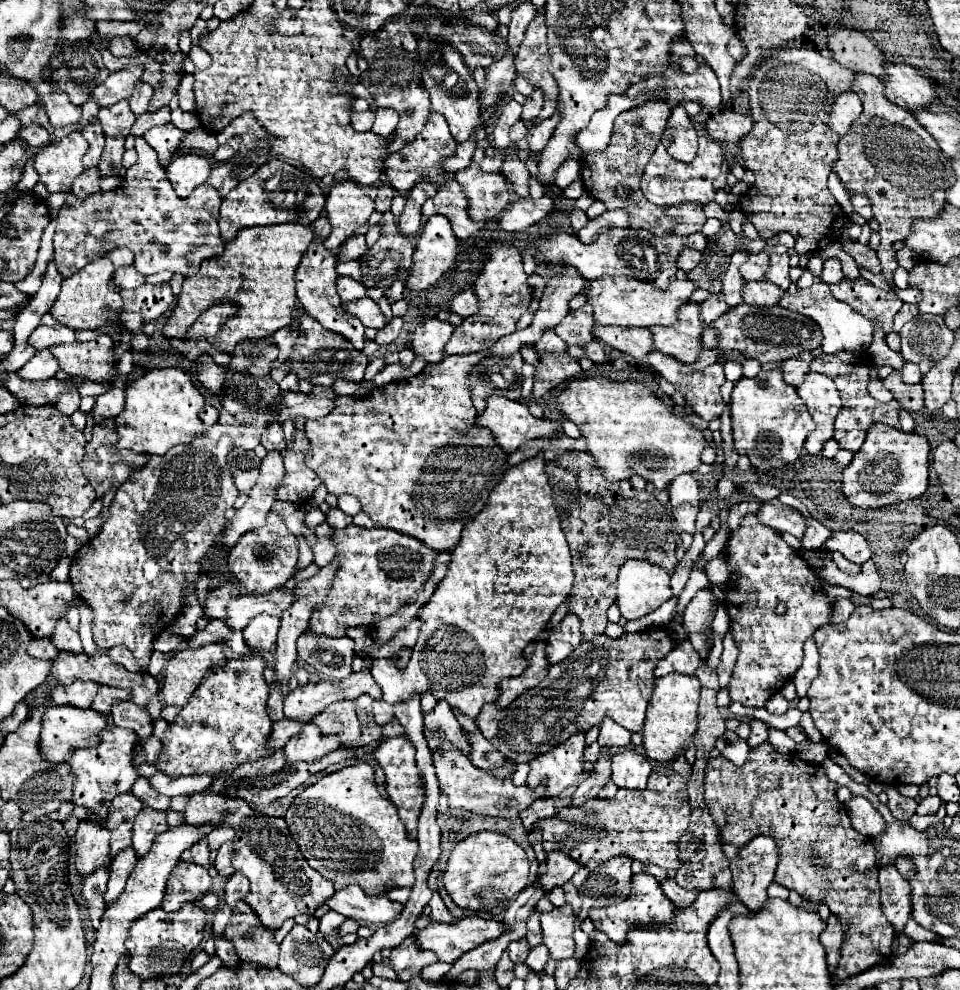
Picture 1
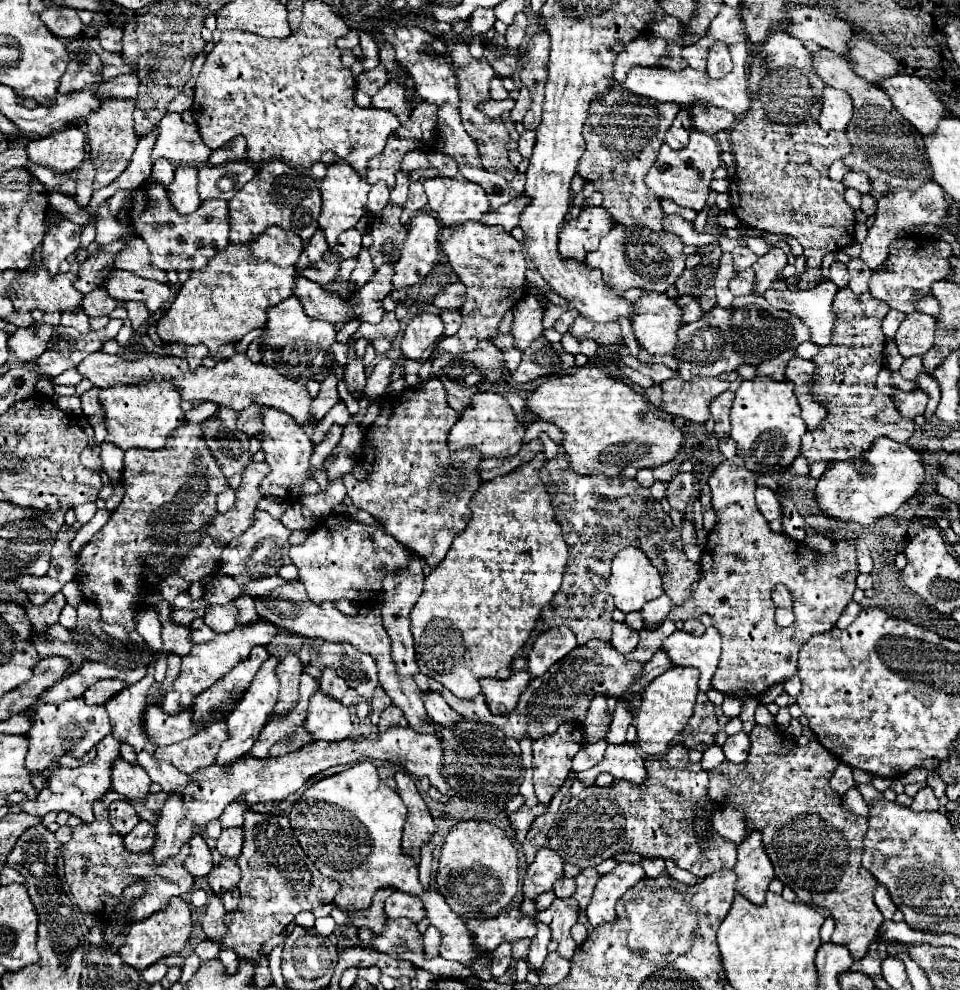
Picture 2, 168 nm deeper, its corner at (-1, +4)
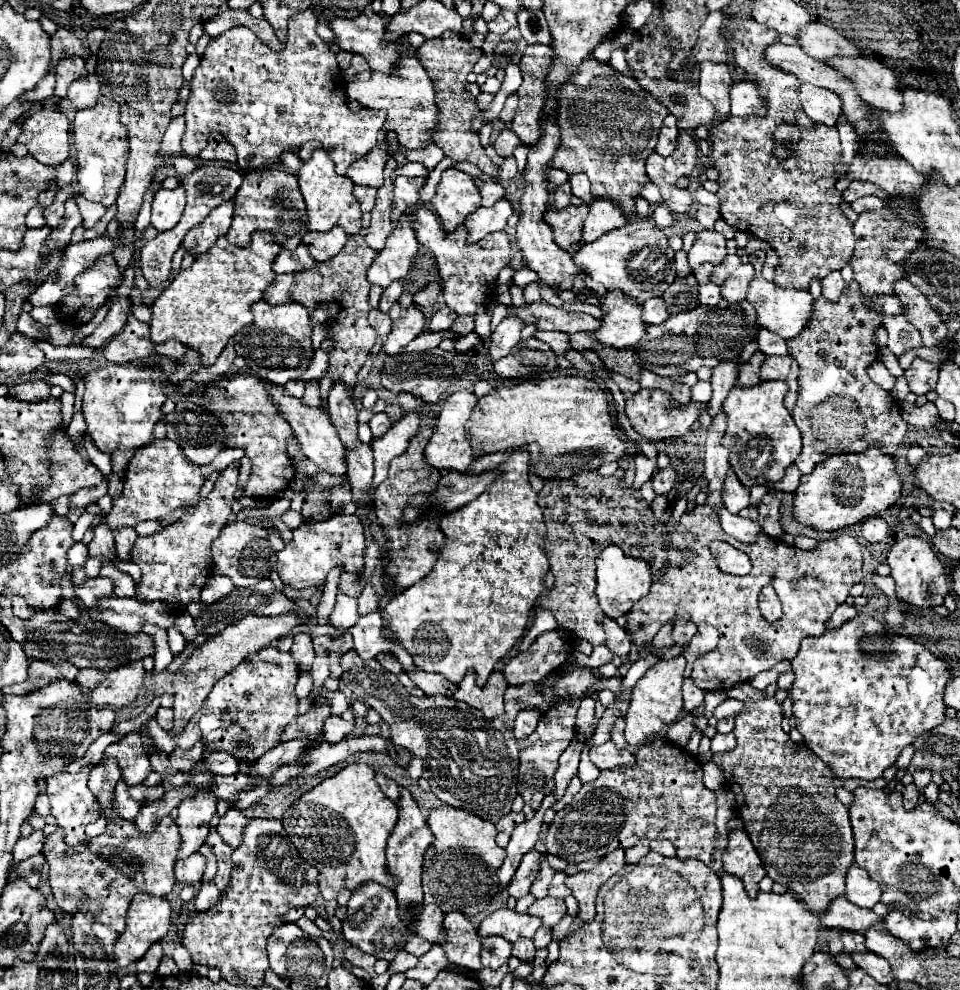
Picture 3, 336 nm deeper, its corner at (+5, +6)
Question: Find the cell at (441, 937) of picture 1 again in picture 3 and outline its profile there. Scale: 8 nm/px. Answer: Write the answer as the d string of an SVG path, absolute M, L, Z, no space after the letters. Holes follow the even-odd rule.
M498 909L482 921L480 935L482 937L498 935L498 937L504 937L506 941L514 943L520 937L532 939L540 925L542 925L542 921L538 917L532 917L526 913L516 913L514 909Z

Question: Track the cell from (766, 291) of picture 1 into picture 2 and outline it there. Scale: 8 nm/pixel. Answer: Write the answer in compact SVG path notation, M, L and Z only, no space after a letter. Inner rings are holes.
M746 269L742 273L738 273L732 281L730 281L730 291L734 295L754 295L756 289L756 275L752 269Z

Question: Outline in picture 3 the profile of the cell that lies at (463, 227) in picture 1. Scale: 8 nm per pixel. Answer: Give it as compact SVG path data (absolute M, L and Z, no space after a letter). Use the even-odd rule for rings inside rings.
M452 167L442 173L432 207L444 229L456 231L456 227L480 207L480 193L476 193L476 185L470 175Z

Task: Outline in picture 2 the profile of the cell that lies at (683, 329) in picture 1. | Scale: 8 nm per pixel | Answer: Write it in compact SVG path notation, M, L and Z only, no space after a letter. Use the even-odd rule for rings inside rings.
M650 291L640 301L644 301L642 311L632 319L632 329L640 345L652 355L674 355L678 347L678 329L682 327L682 309L676 299L668 297L666 293Z

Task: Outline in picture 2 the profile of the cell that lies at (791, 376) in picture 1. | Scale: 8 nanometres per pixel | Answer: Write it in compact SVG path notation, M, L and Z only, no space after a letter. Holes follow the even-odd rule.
M788 351L788 353L782 353L778 357L772 357L764 363L760 363L758 365L758 375L770 375L772 379L782 381L784 379L784 369L786 369L786 363L788 363L790 357L792 357L792 353Z

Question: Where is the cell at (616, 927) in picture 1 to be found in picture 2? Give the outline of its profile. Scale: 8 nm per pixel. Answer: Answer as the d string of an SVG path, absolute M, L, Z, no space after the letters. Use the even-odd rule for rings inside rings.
M620 863L614 871L600 877L600 881L594 887L590 905L586 909L586 917L590 925L604 925L604 923L616 923L616 903L622 899L622 895L640 883L646 877L644 869L640 865Z

